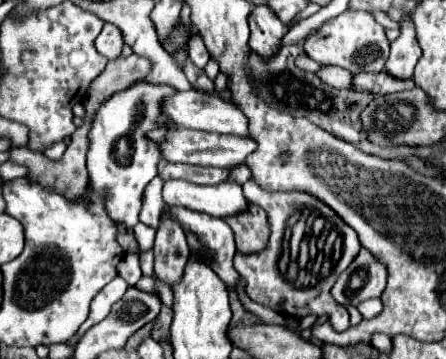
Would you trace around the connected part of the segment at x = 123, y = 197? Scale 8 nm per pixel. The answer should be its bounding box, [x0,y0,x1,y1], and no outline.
[87,84,171,226]

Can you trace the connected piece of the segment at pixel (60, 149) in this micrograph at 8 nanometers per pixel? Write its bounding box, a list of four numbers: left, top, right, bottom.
[43,142,65,160]

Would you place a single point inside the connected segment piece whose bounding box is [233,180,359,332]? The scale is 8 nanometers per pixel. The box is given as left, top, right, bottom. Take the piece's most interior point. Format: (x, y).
(309, 246)

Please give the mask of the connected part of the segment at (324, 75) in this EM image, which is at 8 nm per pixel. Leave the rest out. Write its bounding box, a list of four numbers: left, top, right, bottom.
[315,66,351,88]

